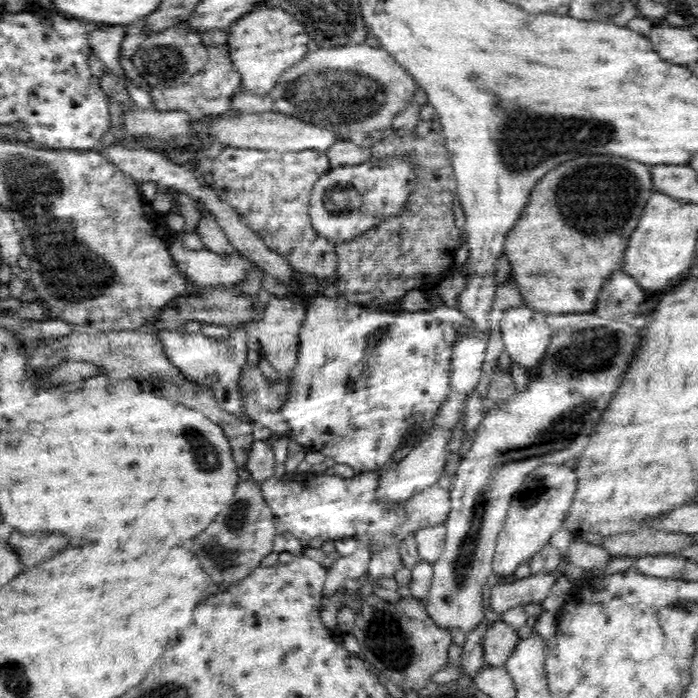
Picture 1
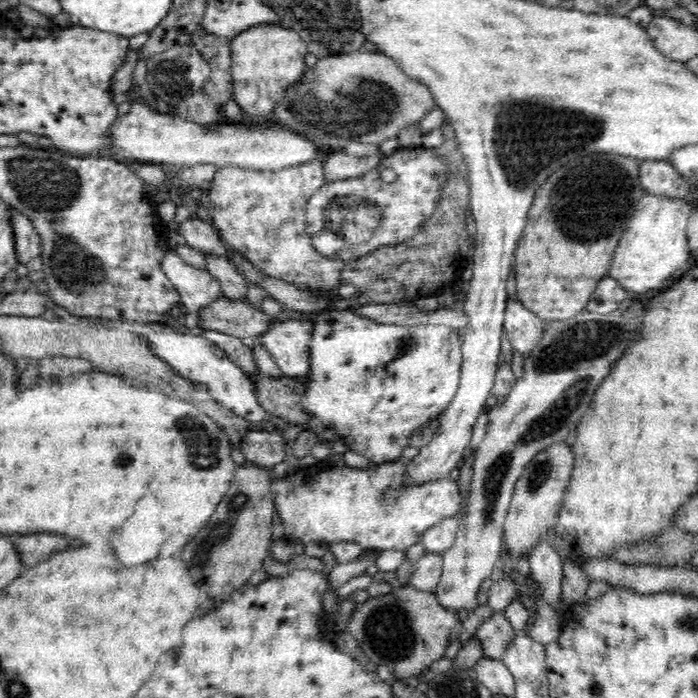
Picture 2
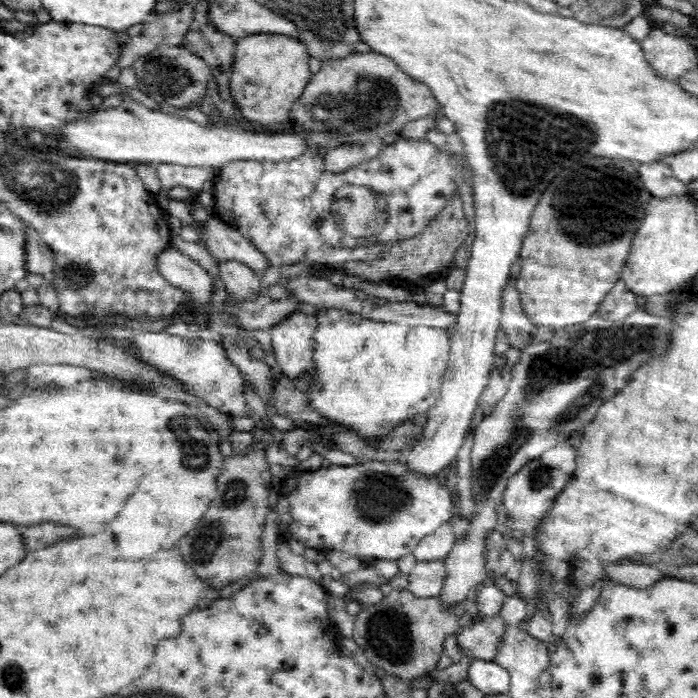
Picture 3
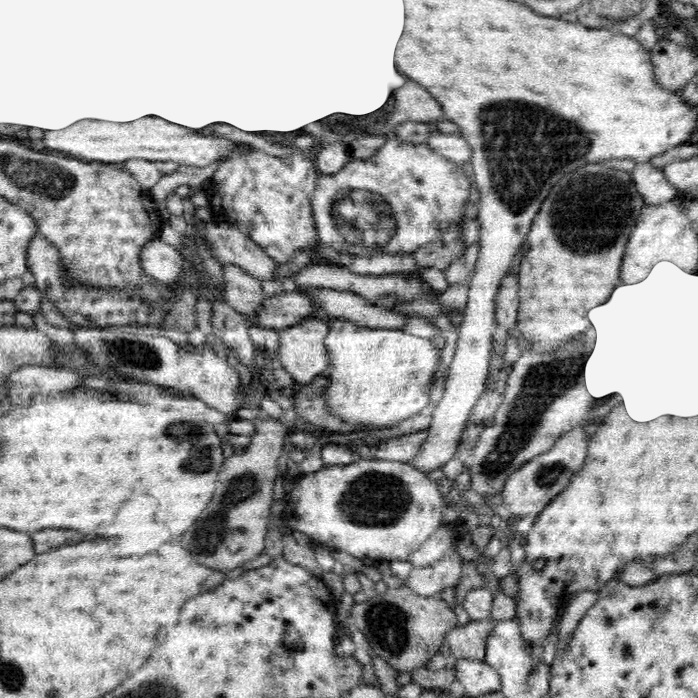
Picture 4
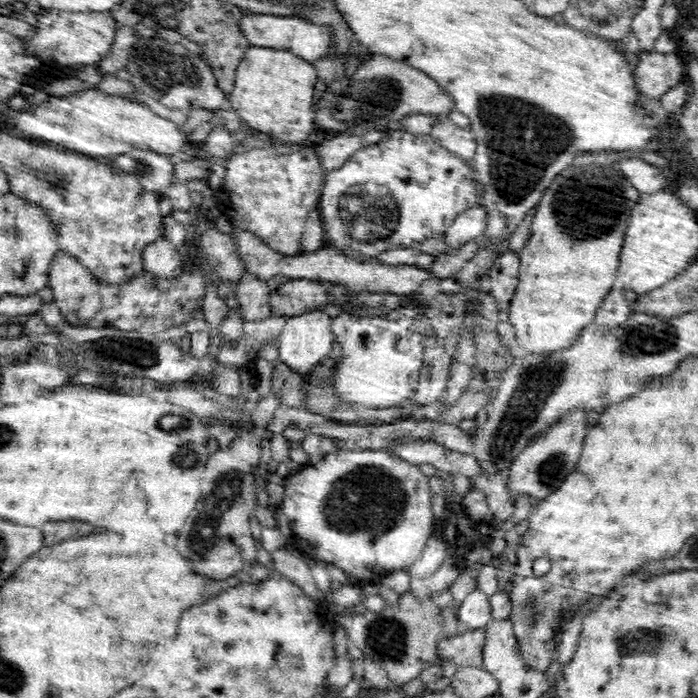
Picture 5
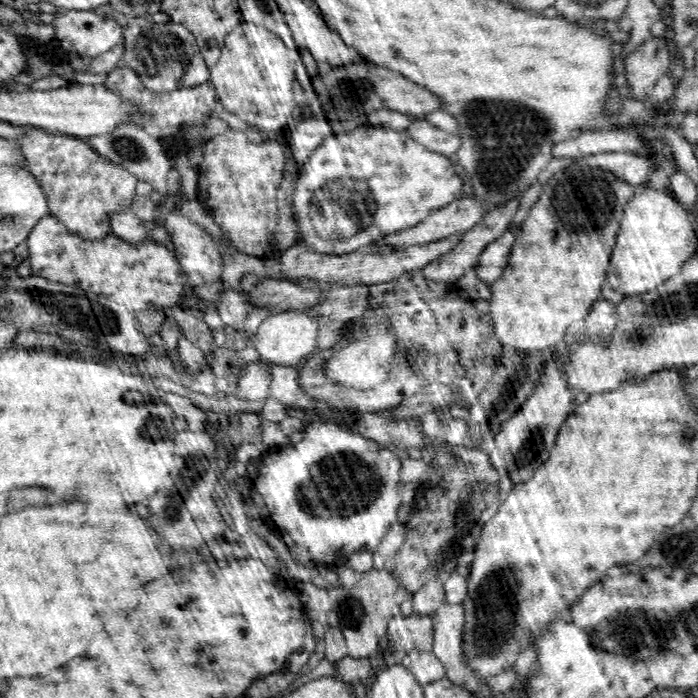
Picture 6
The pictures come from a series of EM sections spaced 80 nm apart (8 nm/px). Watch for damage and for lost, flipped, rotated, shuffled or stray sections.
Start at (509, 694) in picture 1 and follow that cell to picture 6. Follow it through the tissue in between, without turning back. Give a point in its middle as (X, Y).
(426, 667)

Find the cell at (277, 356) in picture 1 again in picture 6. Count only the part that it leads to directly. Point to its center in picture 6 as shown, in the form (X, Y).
(286, 338)

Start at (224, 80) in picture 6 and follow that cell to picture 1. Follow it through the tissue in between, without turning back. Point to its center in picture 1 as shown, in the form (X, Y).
(264, 44)

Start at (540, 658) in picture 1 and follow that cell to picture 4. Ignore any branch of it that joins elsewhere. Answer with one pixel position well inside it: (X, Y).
(525, 681)

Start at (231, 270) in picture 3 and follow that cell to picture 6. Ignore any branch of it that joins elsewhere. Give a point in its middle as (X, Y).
(233, 310)

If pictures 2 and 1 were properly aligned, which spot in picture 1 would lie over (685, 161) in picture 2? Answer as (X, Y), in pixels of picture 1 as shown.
(694, 165)

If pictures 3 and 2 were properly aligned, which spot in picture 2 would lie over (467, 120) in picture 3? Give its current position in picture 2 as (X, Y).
(472, 122)

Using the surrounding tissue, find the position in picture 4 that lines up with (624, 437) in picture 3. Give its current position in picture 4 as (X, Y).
(633, 438)

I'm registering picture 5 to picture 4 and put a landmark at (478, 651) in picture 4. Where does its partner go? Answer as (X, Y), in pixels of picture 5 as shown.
(481, 658)

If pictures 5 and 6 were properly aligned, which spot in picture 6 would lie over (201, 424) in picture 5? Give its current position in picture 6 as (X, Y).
(174, 402)

